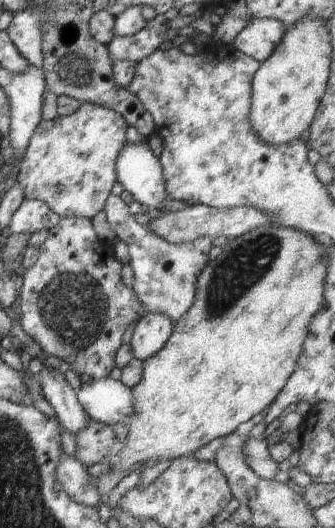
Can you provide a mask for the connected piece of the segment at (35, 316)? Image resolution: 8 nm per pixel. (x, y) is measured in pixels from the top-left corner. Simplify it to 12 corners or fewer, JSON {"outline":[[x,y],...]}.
{"outline":[[87,218],[49,228],[17,320],[81,384],[146,308]]}

